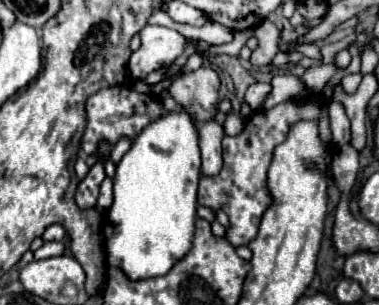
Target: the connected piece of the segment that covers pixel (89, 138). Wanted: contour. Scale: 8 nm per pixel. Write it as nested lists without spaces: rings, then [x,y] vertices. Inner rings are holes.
[[[114,86],[114,88],[102,88],[96,94],[92,94],[86,100],[86,130],[82,134],[80,140],[80,148],[86,154],[96,154],[98,142],[102,138],[110,140],[112,144],[116,144],[120,138],[130,136],[136,138],[144,126],[148,126],[150,122],[154,122],[158,116],[162,114],[162,106],[160,100],[150,96],[150,94],[142,94],[136,92],[128,86]]]

